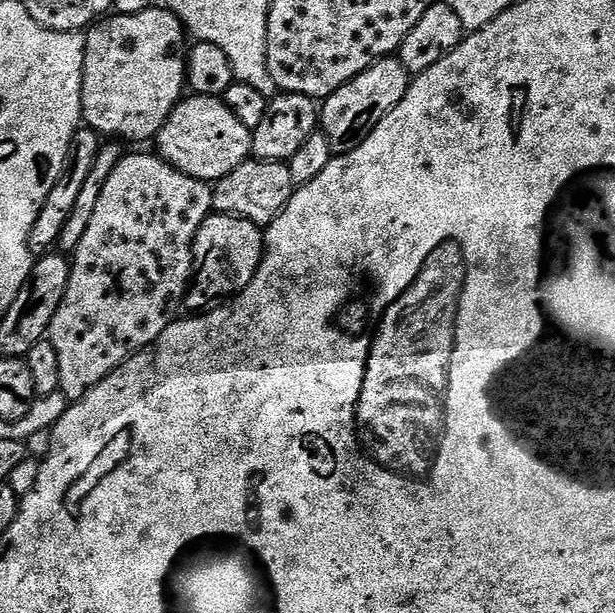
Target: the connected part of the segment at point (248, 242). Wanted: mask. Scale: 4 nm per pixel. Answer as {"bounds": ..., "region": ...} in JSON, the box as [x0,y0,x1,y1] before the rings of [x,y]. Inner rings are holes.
{"bounds":[192,212,264,299],"region":[[[211,212],[194,240],[196,268],[192,278],[193,296],[195,293],[198,297],[230,299],[243,293],[260,267],[263,252],[264,233],[259,226],[243,217]]]}

